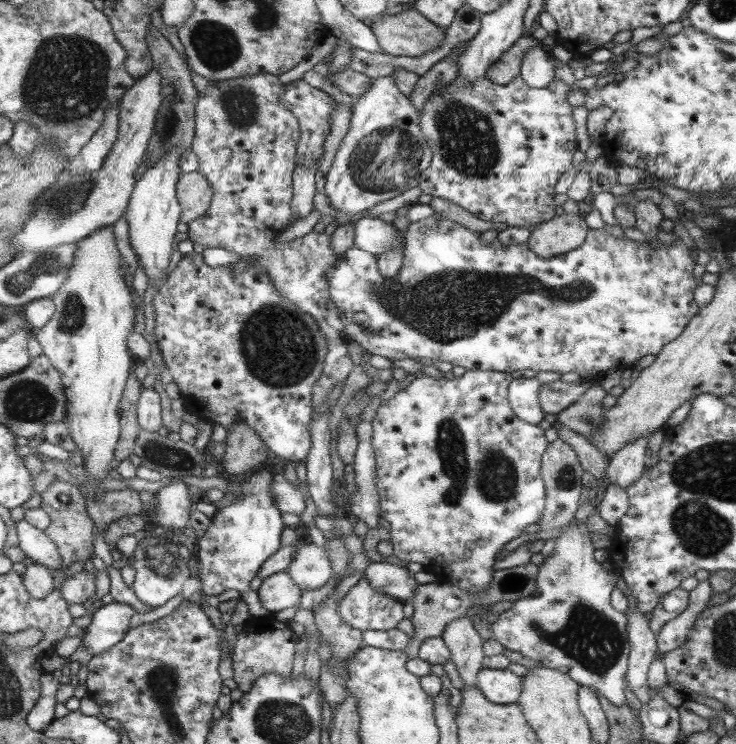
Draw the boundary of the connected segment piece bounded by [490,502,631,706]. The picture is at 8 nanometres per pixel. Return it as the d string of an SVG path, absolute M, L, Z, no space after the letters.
M581 503L567 528L553 538L555 544L551 552L538 566L534 591L525 600L515 600L509 610L497 614L491 624L492 638L503 649L518 652L521 656L538 662L542 668L549 668L569 675L580 686L590 686L599 692L599 696L609 699L614 705L626 702L625 674L628 669L629 646L626 630L626 618L621 612L609 606L609 592L615 589L615 580L607 576L599 564L593 560L593 546L589 533L582 529L584 520L598 508L595 503Z

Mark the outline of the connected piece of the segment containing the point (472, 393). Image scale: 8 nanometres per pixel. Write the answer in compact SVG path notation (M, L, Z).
M490 370L465 371L459 377L449 375L434 378L422 375L420 378L415 378L392 398L382 400L370 422L372 424L372 449L375 455L374 485L379 497L380 517L389 523L388 533L392 544L392 555L410 566L415 562L421 564L438 581L459 587L469 594L477 594L492 584L491 566L495 562L494 556L500 552L506 542L518 537L521 530L528 524L535 524L544 510L546 489L541 477L540 460L548 446L543 438L543 432L537 428L537 425L517 418L512 410L507 397L508 385L512 380L509 373Z

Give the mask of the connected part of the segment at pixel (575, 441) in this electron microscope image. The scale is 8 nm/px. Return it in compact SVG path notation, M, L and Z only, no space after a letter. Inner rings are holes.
M564 425L557 428L557 437L559 440L567 442L573 450L576 451L580 465L585 472L592 474L599 484L603 469L607 466L607 460L604 454L593 446L585 437L573 432Z

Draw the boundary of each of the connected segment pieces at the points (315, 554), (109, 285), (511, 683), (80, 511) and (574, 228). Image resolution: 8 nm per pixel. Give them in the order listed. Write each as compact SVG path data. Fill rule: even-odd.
M313 543L299 545L285 570L301 591L321 588L327 584L331 571L327 551Z
M111 226L91 233L88 238L77 243L75 250L65 282L60 284L60 290L50 297L55 313L41 328L34 330L33 339L40 344L42 354L52 361L52 365L60 373L61 383L64 384L67 412L63 423L74 442L74 448L79 450L83 458L82 467L88 476L86 480L82 477L82 480L76 483L80 483L80 488L86 492L99 494L103 489L96 484L109 472L115 457L116 445L119 444L119 402L128 376L134 368L134 358L128 350L126 341L133 324L133 300L131 292L117 276L119 253L115 247L115 236Z
M482 668L475 685L489 702L508 705L519 700L523 679L508 669Z
M54 480L40 495L38 507L49 517L49 524L45 527L44 533L49 540L57 546L62 568L65 570L71 562L83 563L91 556L91 530L93 522L85 512L85 498L76 484L69 484L62 481ZM59 494L65 494L69 498L68 502L59 501Z
M563 213L555 218L535 225L526 243L529 251L541 259L557 257L584 245L588 237L588 226L579 215Z

